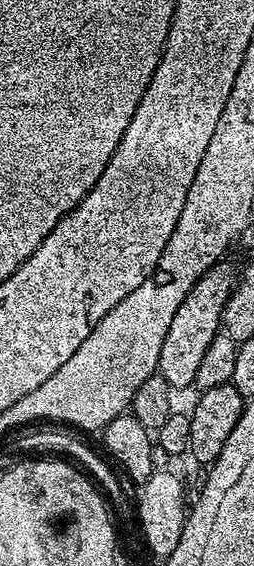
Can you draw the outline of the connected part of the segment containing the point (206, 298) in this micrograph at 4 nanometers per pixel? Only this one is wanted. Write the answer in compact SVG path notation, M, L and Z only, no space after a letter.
M228 260L215 262L200 277L198 284L194 284L194 288L186 292L186 300L178 304L178 312L174 312L174 320L170 320L170 329L166 331L166 340L162 340L158 367L158 373L177 391L195 383L202 356L206 353L206 348L210 348L210 340L214 340L214 336L221 333L222 308L226 308L226 300L236 282L237 273L237 267L232 267Z

